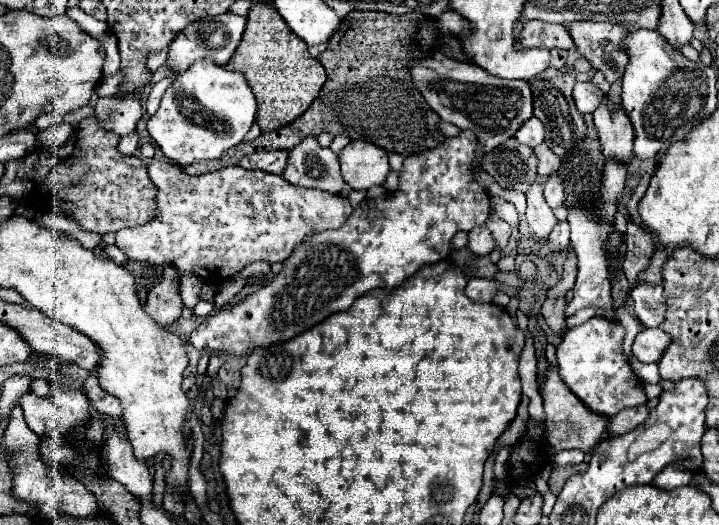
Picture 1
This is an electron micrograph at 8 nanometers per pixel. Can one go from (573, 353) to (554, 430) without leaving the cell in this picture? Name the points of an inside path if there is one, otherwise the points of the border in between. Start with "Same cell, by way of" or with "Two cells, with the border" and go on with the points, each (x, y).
Two cells, with the border (557, 368), (561, 380), (580, 401), (583, 401), (589, 410), (610, 419)

